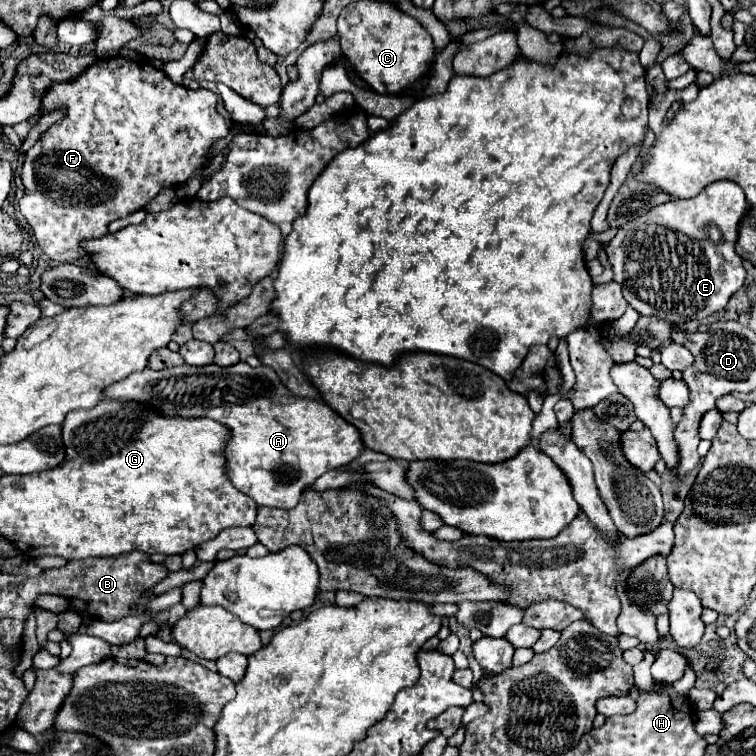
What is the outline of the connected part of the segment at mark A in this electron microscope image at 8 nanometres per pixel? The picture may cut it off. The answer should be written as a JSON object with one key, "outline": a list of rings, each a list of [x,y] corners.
{"outline":[[[236,362],[232,366],[174,366],[164,370],[152,370],[144,368],[142,372],[134,372],[128,378],[112,384],[106,394],[106,398],[122,398],[122,400],[136,400],[136,402],[148,402],[156,406],[164,416],[208,416],[214,420],[220,420],[232,430],[232,438],[226,448],[226,460],[228,460],[228,474],[232,484],[250,496],[260,506],[274,506],[274,508],[294,508],[300,500],[300,492],[310,486],[318,476],[322,476],[328,470],[342,468],[356,460],[362,450],[364,442],[360,438],[360,430],[352,424],[348,424],[344,418],[340,418],[336,412],[332,412],[324,402],[292,396],[288,388],[282,384],[282,380],[276,376],[276,372],[268,366],[248,366],[246,362]]]}

